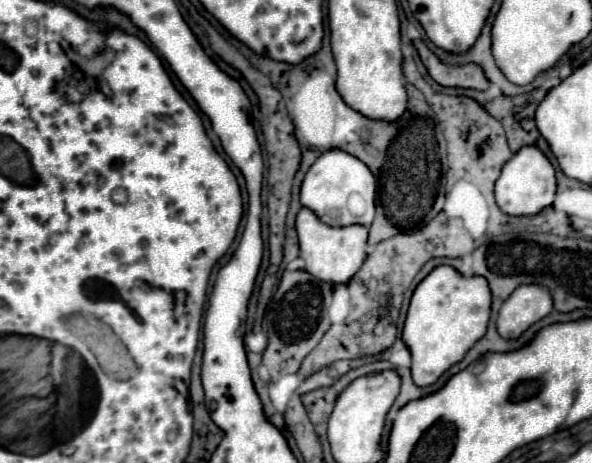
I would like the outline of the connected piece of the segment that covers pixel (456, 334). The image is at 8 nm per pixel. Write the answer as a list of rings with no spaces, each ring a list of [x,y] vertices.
[[[435,267],[415,289],[403,327],[403,343],[411,351],[413,381],[427,387],[459,363],[465,353],[485,335],[491,313],[489,285],[481,277],[463,277],[453,267]]]

